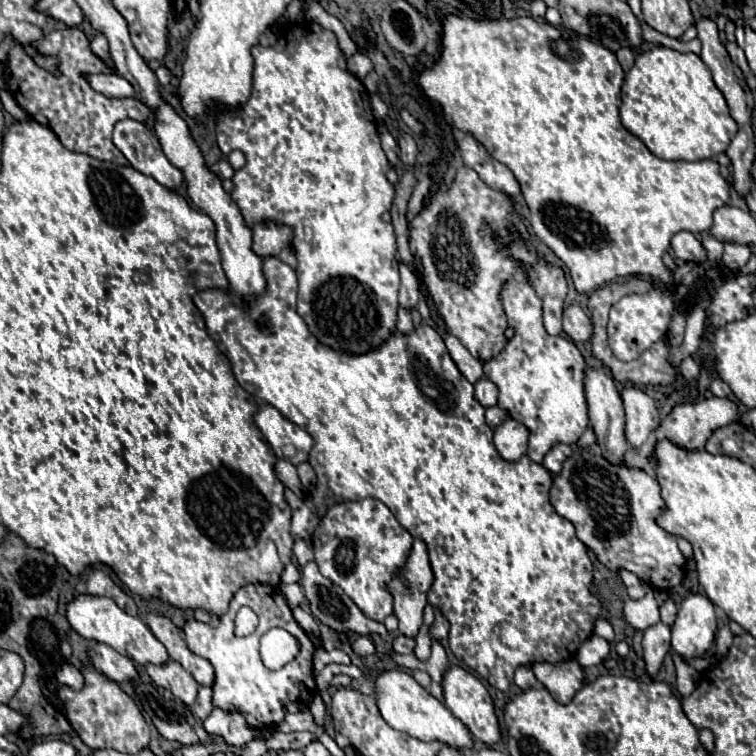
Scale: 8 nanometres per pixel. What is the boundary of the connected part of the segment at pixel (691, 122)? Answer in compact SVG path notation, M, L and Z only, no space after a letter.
M667 47L643 51L621 87L621 123L639 137L645 147L667 161L703 161L725 153L737 123L729 115L723 93L715 87L711 71L693 53L679 53Z

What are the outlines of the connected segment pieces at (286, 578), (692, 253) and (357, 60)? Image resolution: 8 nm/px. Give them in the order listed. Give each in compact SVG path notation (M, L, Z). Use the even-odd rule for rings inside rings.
M289 563L289 565L285 565L285 569L283 569L283 573L281 573L281 585L297 583L297 581L299 581L299 577L301 577L299 567L297 567L297 565L293 565L293 563Z
M679 231L671 239L673 253L683 261L701 261L705 257L705 249L689 231Z
M353 53L349 59L347 59L347 69L357 77L357 79L365 79L369 74L369 71L373 69L373 63L367 55L363 53Z

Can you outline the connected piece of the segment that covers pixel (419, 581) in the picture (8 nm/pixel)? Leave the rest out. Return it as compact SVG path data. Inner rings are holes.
M415 539L401 571L395 573L391 577L391 581L387 583L387 589L393 597L393 615L399 619L399 633L403 633L405 637L415 637L421 623L423 623L423 609L429 603L427 591L431 591L433 579L435 577L433 577L431 563L429 563L429 557L427 557L427 545L421 539Z

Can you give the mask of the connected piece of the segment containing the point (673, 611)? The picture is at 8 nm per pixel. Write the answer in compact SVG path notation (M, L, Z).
M667 599L667 601L661 603L659 611L661 611L661 621L667 623L667 625L673 625L675 615L677 615L677 605L675 605L671 599Z

